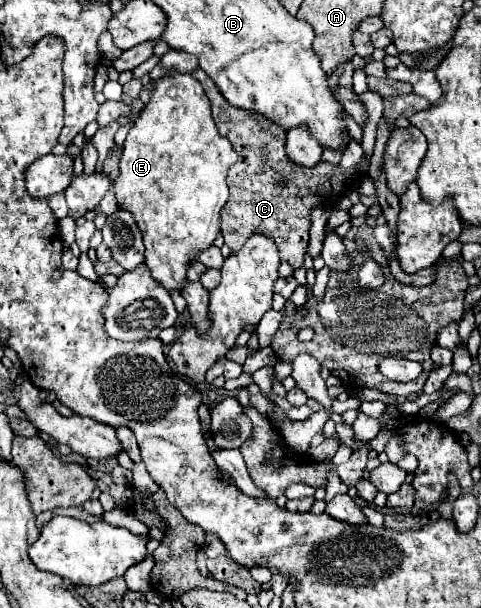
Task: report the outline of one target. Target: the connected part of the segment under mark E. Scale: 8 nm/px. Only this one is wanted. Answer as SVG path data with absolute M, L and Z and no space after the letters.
M167 69L167 73L153 83L151 101L139 113L135 125L131 127L119 161L119 177L113 183L119 207L131 211L143 233L145 243L145 263L151 275L167 289L181 289L185 281L185 269L193 257L207 249L219 233L219 213L229 199L227 171L237 155L231 143L219 135L215 121L211 117L209 99L197 79L189 73L181 75L177 69Z

